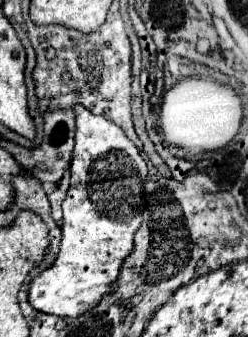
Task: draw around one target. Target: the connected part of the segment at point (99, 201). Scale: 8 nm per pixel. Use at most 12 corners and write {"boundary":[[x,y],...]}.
{"boundary":[[75,105],[57,263],[29,303],[81,317],[115,291],[147,165]]}

